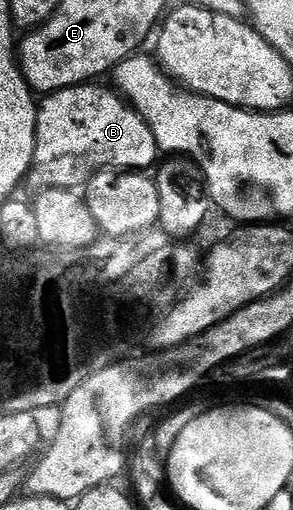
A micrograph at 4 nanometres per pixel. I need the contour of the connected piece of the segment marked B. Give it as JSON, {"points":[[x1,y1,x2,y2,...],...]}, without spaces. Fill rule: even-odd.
{"points":[[99,85,70,87,50,92,47,99,38,104,37,129,35,130,35,148,29,172,29,183,35,189,65,189,73,191,82,188,88,179,92,179,98,171,122,169,125,171,146,172,147,167,156,166,155,158,161,155,157,141,149,129,147,122,131,108,130,103,118,91]]}

